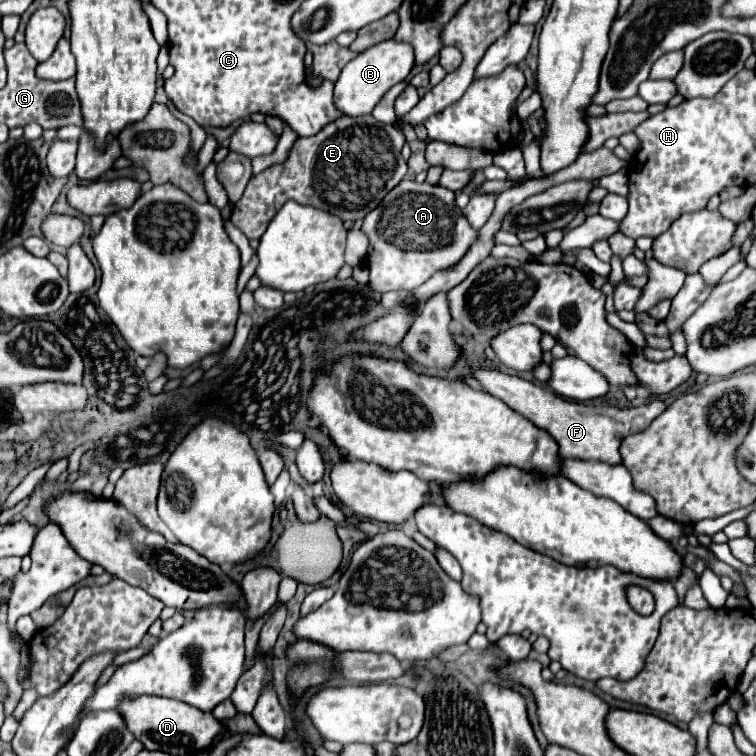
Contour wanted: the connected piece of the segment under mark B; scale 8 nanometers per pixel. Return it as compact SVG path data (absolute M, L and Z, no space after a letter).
M394 38L384 40L382 44L376 44L364 52L360 52L354 60L350 60L340 78L336 80L334 86L334 100L336 106L350 116L362 116L362 114L370 114L374 110L374 106L378 104L378 100L398 82L402 82L410 70L414 68L414 50L410 44L406 42L398 42Z

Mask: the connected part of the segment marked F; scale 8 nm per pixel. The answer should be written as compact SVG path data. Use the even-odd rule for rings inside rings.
M474 370L472 376L480 382L480 386L500 398L514 412L528 418L536 428L546 430L558 444L560 456L580 456L580 460L604 460L608 464L620 464L620 442L644 428L666 410L662 400L654 400L640 408L614 408L614 406L586 406L572 400L566 400L552 392L550 388L536 386L520 376L510 376L500 370Z

